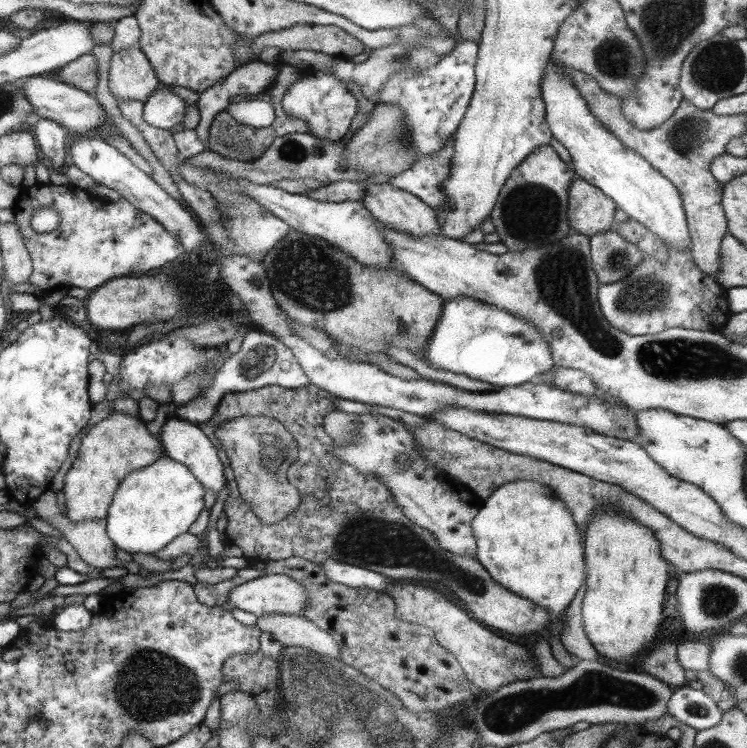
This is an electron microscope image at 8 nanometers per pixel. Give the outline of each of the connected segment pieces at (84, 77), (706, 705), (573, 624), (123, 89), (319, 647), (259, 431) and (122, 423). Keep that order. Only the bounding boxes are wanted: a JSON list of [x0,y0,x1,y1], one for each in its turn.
[[48,52,100,95],[668,686,723,731],[559,586,601,661],[108,44,158,103],[256,615,340,659],[216,416,300,524],[63,413,162,523]]

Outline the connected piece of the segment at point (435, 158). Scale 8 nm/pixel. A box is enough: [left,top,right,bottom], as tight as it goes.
[386,136,454,210]

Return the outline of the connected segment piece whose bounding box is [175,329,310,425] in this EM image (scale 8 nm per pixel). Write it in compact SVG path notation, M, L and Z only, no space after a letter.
M251 329L245 334L239 352L230 354L212 380L213 386L208 391L190 400L188 404L176 407L176 416L186 418L194 422L194 425L204 424L216 414L218 402L225 394L236 392L245 395L250 390L274 385L294 390L310 383L308 376L292 354L292 350L276 336L257 329Z

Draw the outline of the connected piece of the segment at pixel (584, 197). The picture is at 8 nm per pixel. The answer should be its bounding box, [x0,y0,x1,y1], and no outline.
[568,178,617,239]

